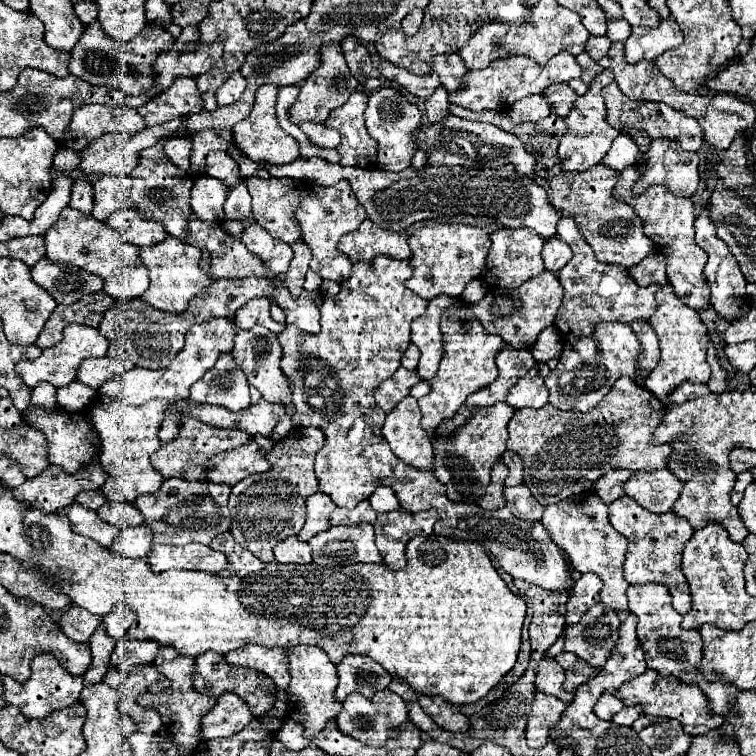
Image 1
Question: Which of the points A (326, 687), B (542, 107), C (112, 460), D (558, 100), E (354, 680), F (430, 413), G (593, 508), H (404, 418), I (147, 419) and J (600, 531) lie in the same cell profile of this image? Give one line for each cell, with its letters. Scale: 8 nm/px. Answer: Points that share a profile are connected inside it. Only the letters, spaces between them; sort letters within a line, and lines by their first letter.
A
B
C I
D
E
F
G J
H

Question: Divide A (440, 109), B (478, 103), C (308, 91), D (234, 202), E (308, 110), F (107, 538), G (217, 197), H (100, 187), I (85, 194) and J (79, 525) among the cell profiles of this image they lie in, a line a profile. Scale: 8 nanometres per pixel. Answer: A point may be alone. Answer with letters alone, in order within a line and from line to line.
A
B
C E
D
F J
G
H
I

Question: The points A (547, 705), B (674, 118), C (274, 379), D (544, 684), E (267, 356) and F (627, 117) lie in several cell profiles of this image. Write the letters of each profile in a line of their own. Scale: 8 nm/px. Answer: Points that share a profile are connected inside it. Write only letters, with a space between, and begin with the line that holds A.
A
B F
C E
D

